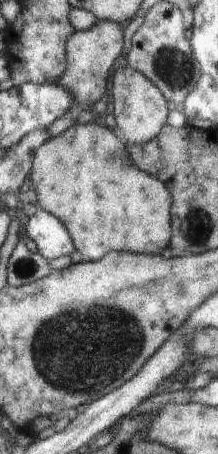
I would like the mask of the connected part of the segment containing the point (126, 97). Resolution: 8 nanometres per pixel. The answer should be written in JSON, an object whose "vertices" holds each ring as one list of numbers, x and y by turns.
{"vertices":[[129,65,117,68,113,75,111,92,110,111,115,116,117,130,127,142,143,145,160,134,167,118,167,102,165,102,164,93,144,73]]}

